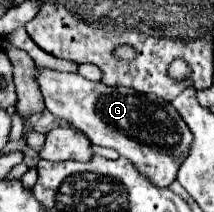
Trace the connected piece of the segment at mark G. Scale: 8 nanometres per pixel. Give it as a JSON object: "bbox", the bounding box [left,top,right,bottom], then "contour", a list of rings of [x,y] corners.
{"bbox":[34,68,192,188],"contour":[[[36,68],[34,78],[46,108],[72,128],[84,132],[92,144],[116,150],[158,188],[166,188],[176,180],[176,172],[188,154],[192,132],[170,102],[130,88],[104,86],[102,82],[86,80],[74,72]]]}

